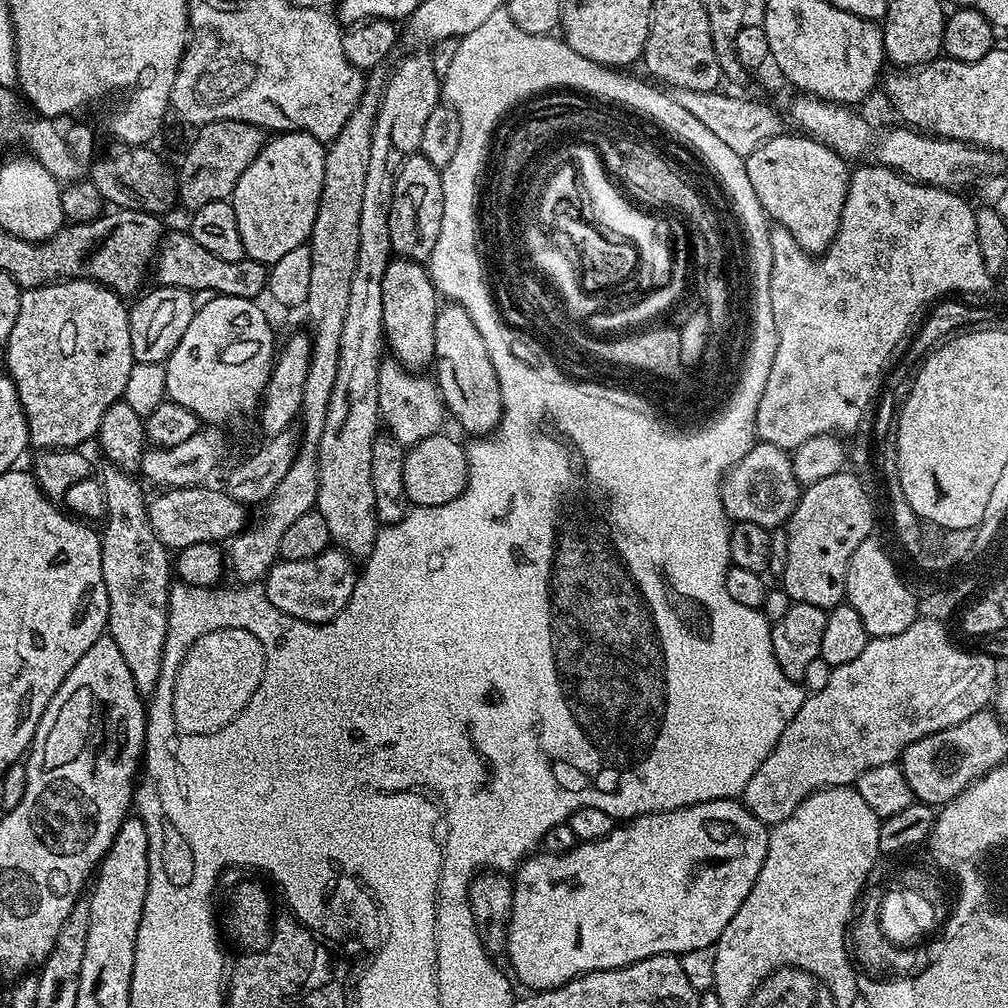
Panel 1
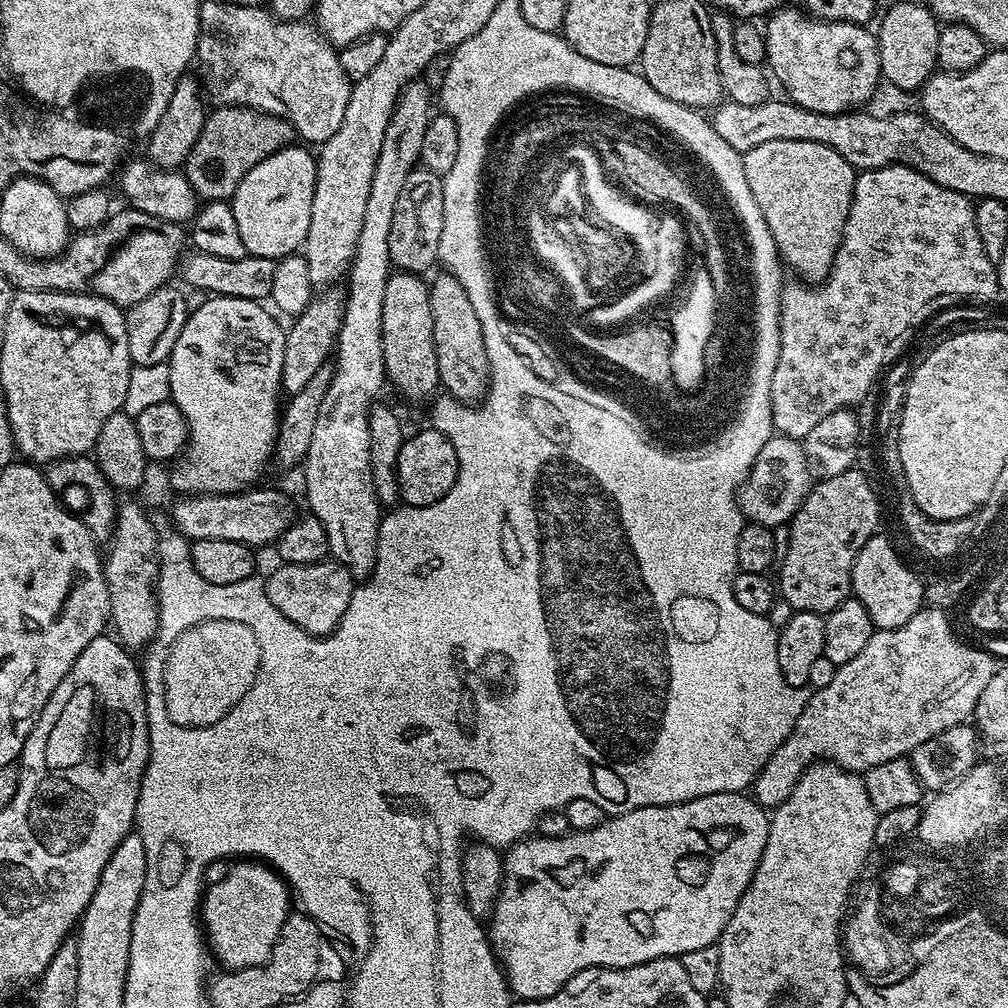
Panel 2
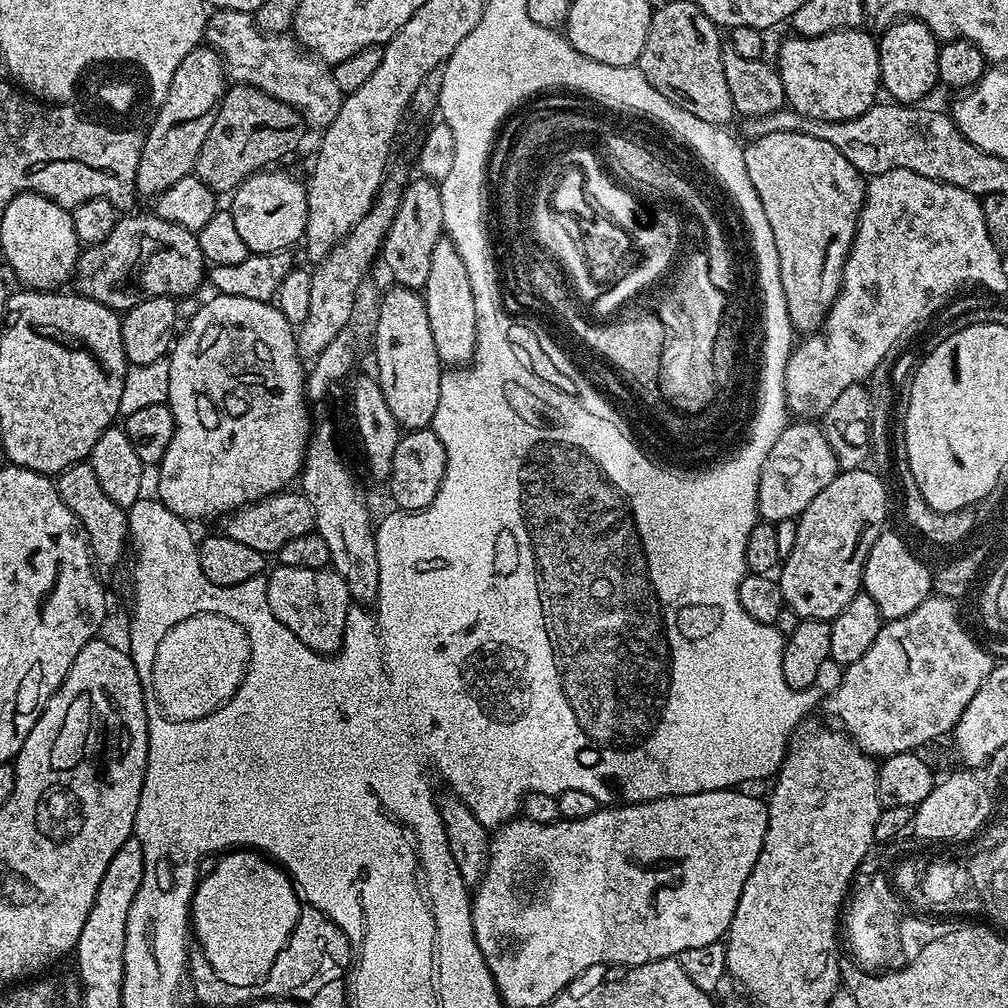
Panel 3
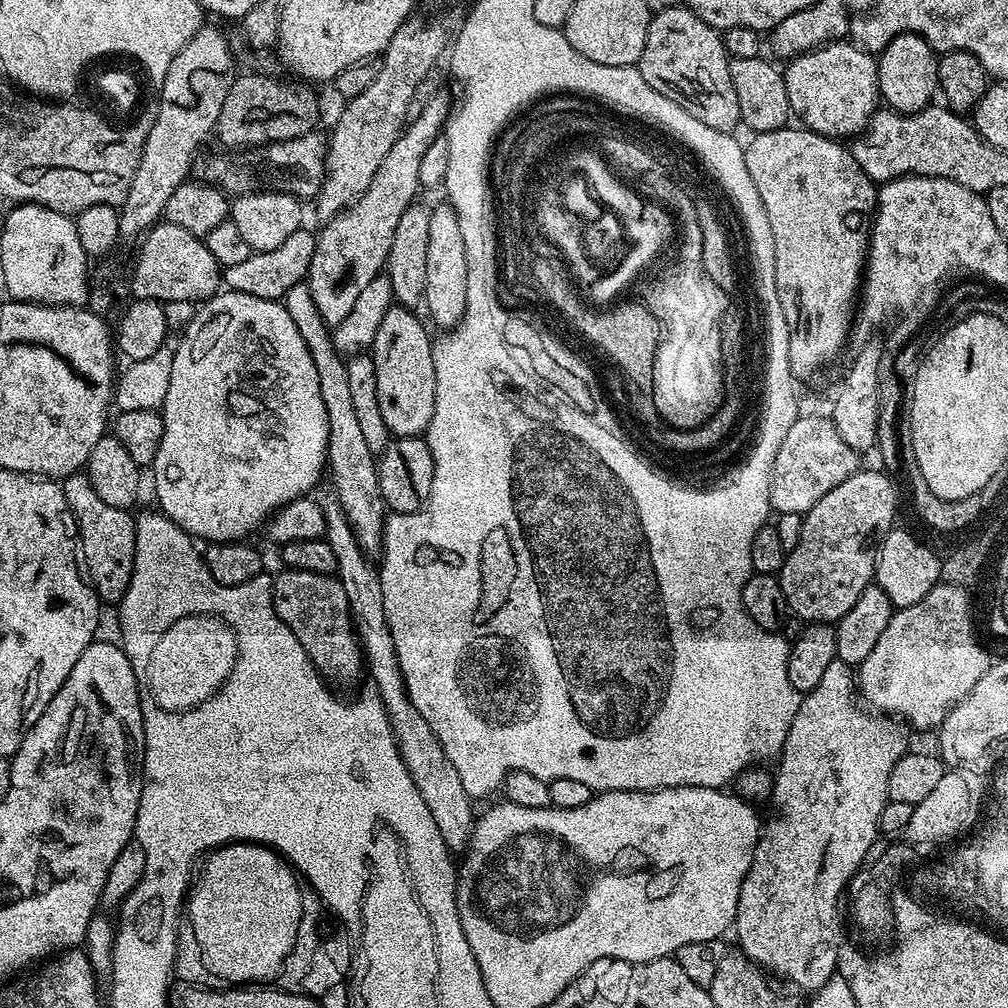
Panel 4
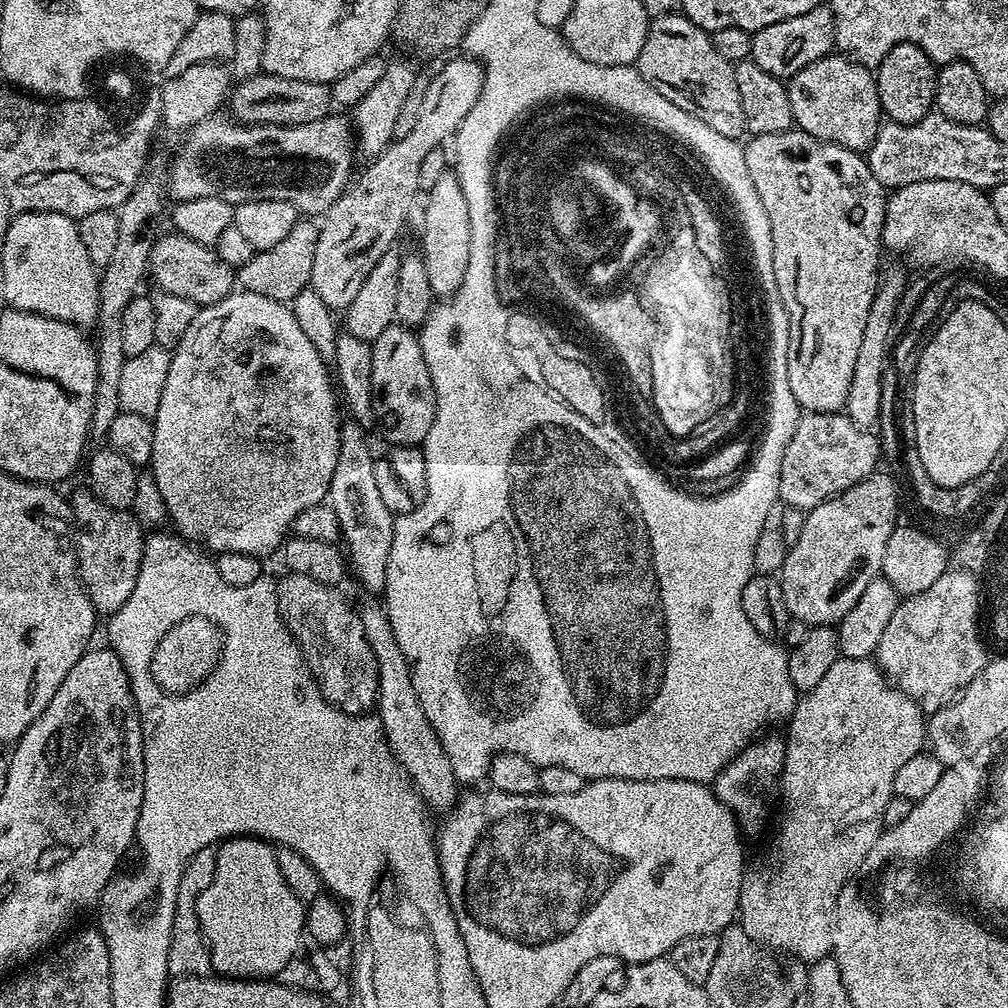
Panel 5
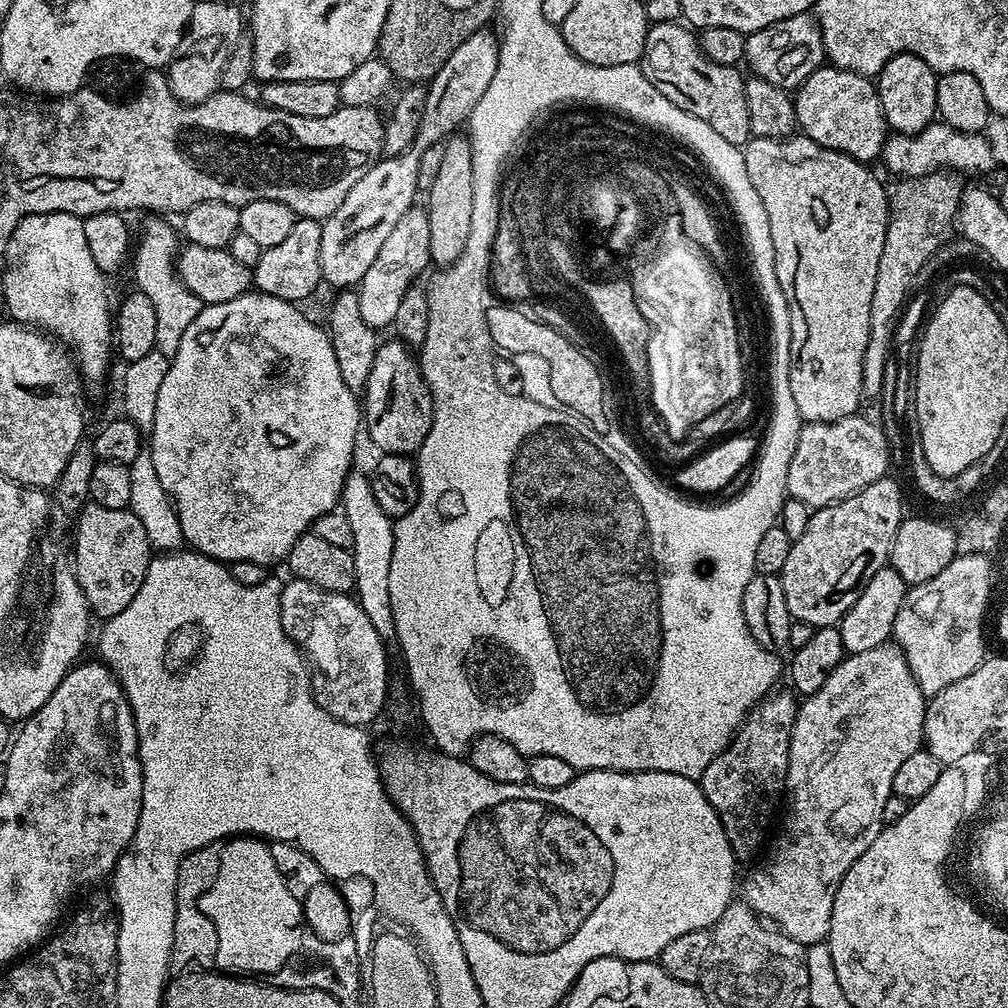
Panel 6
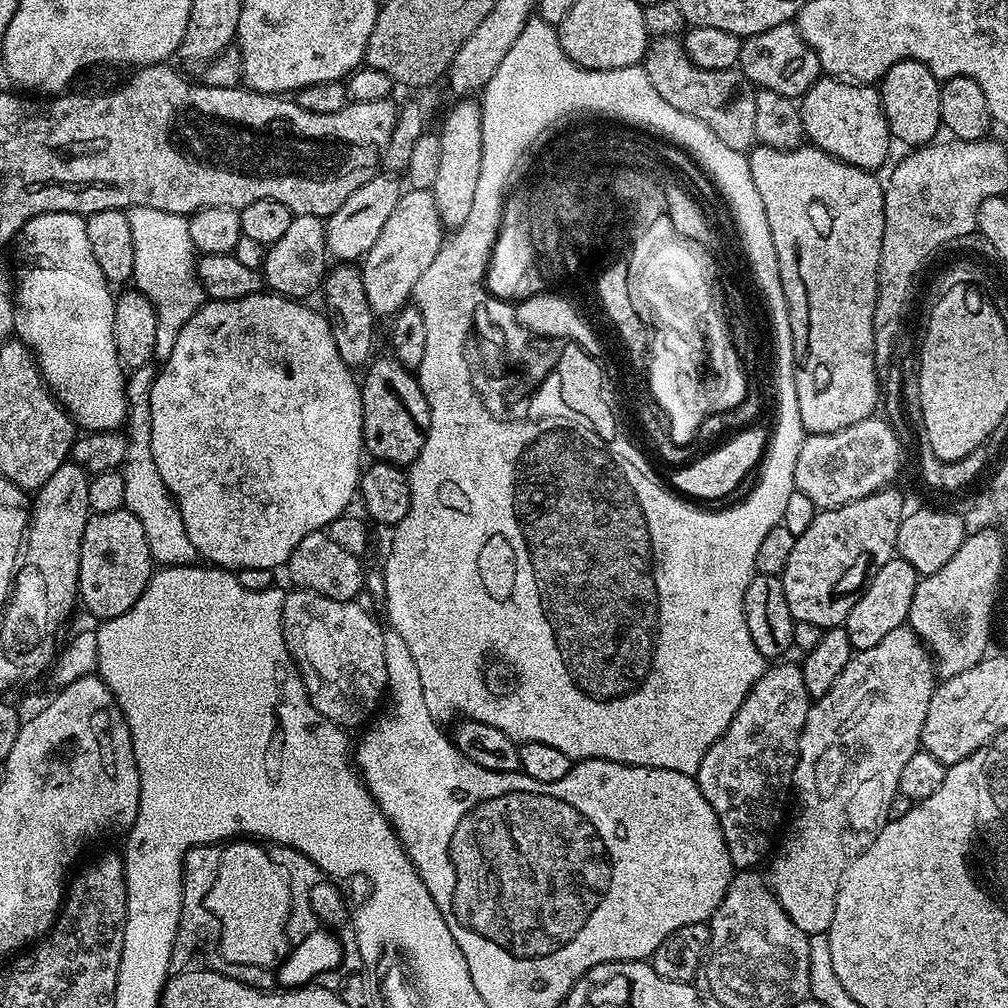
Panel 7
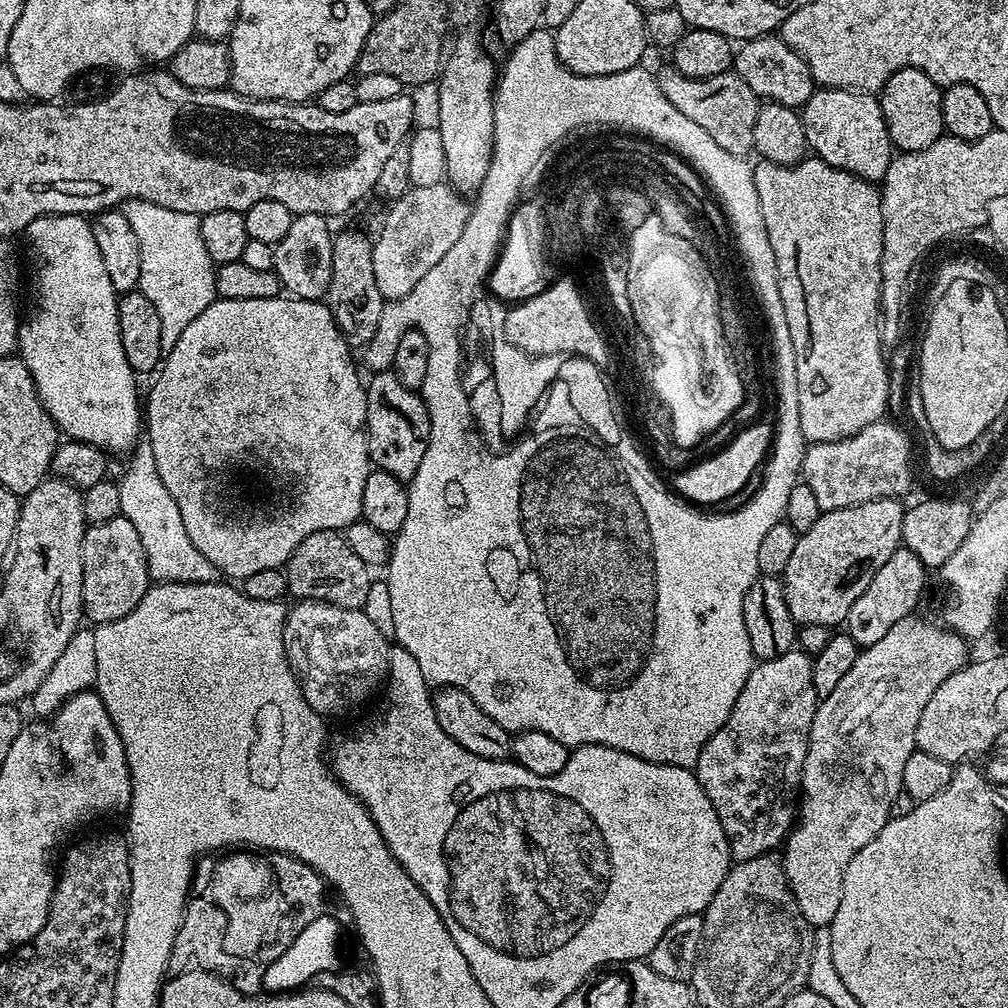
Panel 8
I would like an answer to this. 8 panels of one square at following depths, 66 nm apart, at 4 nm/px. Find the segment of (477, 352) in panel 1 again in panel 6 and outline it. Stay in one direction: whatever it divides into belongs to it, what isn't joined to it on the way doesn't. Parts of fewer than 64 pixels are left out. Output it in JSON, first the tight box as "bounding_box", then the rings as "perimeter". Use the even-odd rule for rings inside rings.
{"bounding_box":[426,134,474,266],"perimeter":[[[453,134],[443,141],[444,153],[438,174],[434,178],[434,186],[426,189],[428,204],[426,211],[428,214],[428,249],[432,255],[431,263],[436,266],[447,266],[462,254],[466,248],[466,238],[470,234],[470,213],[474,202],[473,170],[472,170],[472,147],[467,135]]]}

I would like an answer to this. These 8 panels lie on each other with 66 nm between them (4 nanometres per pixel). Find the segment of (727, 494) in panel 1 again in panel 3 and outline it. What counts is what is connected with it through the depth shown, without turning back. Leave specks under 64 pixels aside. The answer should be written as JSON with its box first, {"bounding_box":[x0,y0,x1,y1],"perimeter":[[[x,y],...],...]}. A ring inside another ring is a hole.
{"bounding_box":[756,423,840,522],"perimeter":[[[789,423],[782,434],[778,434],[778,442],[770,446],[760,471],[756,503],[759,519],[764,522],[796,520],[802,510],[814,502],[814,497],[826,486],[830,486],[830,482],[834,482],[839,471],[840,463],[836,461],[834,450],[830,450],[830,442],[826,442],[824,429],[819,423]]]}

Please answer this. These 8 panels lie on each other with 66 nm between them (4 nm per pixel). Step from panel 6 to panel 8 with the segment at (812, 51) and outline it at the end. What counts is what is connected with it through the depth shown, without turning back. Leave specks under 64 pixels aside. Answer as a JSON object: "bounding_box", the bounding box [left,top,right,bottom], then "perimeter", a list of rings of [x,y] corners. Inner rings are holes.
{"bounding_box":[734,34,814,109],"perimeter":[[[776,34],[743,41],[734,52],[734,71],[746,86],[750,86],[750,90],[754,90],[756,97],[787,108],[803,109],[814,91],[808,63]]]}

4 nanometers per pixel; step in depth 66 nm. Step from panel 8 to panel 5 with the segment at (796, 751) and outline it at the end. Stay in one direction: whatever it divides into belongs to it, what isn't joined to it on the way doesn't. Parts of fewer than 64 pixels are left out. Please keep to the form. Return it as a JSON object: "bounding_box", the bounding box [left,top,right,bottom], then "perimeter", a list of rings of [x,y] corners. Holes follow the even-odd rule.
{"bounding_box":[710,736,785,837],"perimeter":[[[767,736],[747,744],[710,784],[712,793],[720,799],[722,806],[731,810],[736,818],[736,825],[745,837],[763,834],[764,827],[772,816],[772,807],[778,804],[780,796],[780,776],[784,773],[785,737]]]}

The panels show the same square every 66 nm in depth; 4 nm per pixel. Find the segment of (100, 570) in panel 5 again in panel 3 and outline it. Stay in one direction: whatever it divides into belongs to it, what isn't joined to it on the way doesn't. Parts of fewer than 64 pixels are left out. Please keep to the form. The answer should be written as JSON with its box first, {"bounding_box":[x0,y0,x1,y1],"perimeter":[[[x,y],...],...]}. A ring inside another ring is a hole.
{"bounding_box":[54,462,130,570],"perimeter":[[[81,462],[70,466],[55,477],[54,483],[60,497],[82,525],[95,567],[100,570],[118,567],[120,559],[124,556],[124,547],[130,544],[128,514],[125,509],[118,506],[118,502],[113,502],[103,492],[91,463]]]}

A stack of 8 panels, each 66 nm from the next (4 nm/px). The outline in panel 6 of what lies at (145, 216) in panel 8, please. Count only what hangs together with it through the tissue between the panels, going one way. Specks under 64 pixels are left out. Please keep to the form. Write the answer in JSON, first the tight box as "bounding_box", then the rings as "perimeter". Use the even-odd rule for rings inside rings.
{"bounding_box":[134,218,202,357],"perimeter":[[[152,218],[152,221],[144,228],[140,236],[140,245],[134,248],[134,264],[136,260],[136,284],[135,287],[154,306],[154,342],[156,351],[172,357],[182,343],[182,334],[190,327],[190,322],[198,318],[202,307],[200,300],[190,290],[186,290],[184,283],[176,273],[176,257],[178,255],[178,243],[172,228],[167,224],[167,219]]]}

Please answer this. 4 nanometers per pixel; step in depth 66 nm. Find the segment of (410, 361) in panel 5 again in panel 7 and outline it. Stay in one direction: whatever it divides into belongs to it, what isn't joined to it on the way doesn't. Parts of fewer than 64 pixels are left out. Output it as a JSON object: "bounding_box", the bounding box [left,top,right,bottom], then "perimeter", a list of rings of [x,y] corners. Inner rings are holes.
{"bounding_box":[360,355,430,466],"perimeter":[[[391,355],[373,359],[360,384],[364,447],[373,461],[411,466],[416,461],[430,430],[430,406],[413,369],[404,368]]]}

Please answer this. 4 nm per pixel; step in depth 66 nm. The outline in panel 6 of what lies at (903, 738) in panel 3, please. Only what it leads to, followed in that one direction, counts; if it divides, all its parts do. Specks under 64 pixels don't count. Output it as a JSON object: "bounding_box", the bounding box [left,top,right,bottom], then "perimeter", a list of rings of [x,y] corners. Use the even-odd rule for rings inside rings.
{"bounding_box":[892,556,992,698],"perimeter":[[[957,556],[942,570],[942,574],[934,574],[921,584],[913,584],[909,587],[906,598],[902,602],[902,610],[898,610],[898,618],[894,618],[894,630],[892,635],[895,643],[904,652],[906,662],[923,690],[925,697],[931,698],[938,695],[950,682],[958,682],[958,678],[966,678],[986,659],[984,652],[984,616],[989,615],[990,608],[984,604],[984,596],[992,596],[987,593],[988,567],[984,559],[961,560]]]}

